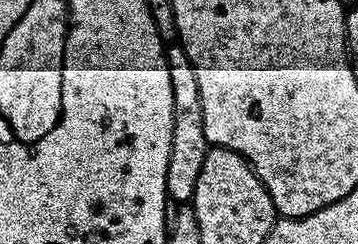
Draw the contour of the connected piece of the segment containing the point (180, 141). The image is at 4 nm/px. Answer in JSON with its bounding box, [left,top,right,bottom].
[165,43,210,202]

